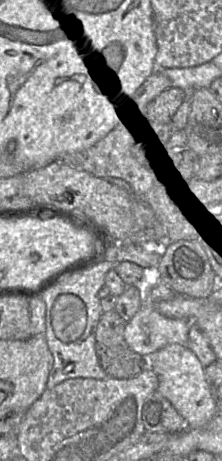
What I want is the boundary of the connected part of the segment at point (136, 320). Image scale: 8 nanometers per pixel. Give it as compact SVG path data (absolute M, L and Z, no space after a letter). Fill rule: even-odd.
M151 290L142 291L140 309L126 322L124 339L134 352L149 357L170 344L186 346L190 327L187 320L159 313L151 299Z

